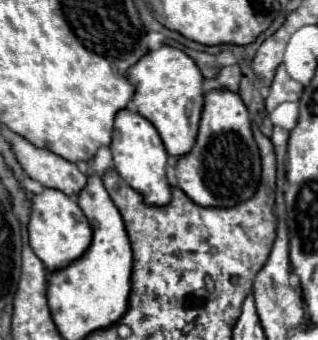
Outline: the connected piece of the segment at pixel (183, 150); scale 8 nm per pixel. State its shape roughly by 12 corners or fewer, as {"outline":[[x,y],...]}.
{"outline":[[178,48],[136,62],[132,108],[168,154],[190,154],[204,76]]}

